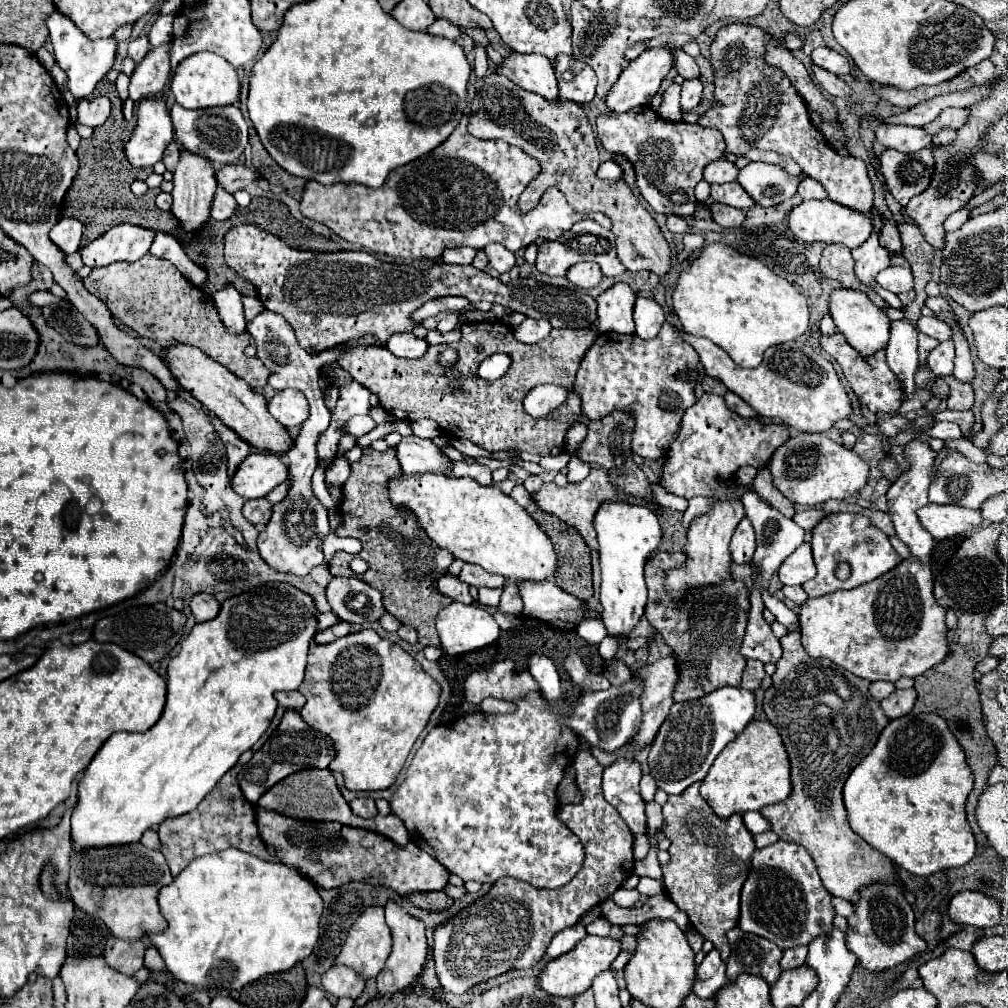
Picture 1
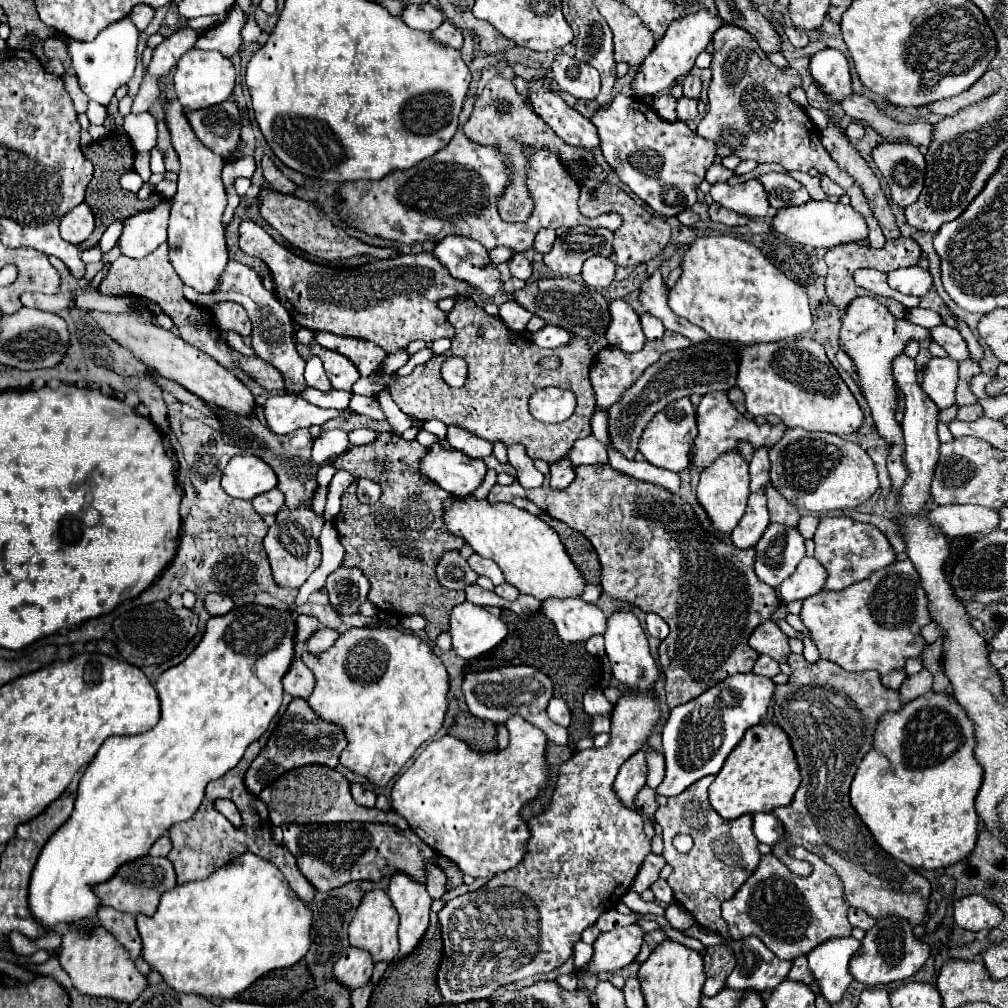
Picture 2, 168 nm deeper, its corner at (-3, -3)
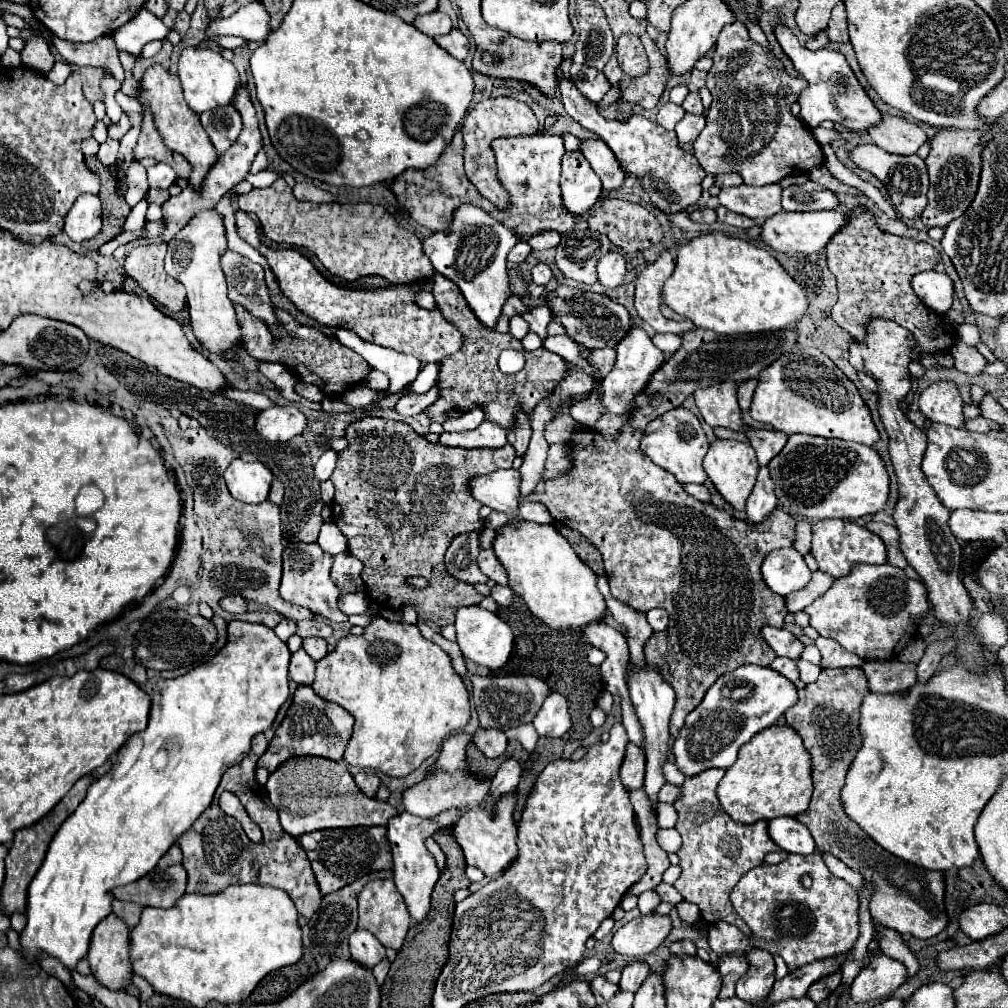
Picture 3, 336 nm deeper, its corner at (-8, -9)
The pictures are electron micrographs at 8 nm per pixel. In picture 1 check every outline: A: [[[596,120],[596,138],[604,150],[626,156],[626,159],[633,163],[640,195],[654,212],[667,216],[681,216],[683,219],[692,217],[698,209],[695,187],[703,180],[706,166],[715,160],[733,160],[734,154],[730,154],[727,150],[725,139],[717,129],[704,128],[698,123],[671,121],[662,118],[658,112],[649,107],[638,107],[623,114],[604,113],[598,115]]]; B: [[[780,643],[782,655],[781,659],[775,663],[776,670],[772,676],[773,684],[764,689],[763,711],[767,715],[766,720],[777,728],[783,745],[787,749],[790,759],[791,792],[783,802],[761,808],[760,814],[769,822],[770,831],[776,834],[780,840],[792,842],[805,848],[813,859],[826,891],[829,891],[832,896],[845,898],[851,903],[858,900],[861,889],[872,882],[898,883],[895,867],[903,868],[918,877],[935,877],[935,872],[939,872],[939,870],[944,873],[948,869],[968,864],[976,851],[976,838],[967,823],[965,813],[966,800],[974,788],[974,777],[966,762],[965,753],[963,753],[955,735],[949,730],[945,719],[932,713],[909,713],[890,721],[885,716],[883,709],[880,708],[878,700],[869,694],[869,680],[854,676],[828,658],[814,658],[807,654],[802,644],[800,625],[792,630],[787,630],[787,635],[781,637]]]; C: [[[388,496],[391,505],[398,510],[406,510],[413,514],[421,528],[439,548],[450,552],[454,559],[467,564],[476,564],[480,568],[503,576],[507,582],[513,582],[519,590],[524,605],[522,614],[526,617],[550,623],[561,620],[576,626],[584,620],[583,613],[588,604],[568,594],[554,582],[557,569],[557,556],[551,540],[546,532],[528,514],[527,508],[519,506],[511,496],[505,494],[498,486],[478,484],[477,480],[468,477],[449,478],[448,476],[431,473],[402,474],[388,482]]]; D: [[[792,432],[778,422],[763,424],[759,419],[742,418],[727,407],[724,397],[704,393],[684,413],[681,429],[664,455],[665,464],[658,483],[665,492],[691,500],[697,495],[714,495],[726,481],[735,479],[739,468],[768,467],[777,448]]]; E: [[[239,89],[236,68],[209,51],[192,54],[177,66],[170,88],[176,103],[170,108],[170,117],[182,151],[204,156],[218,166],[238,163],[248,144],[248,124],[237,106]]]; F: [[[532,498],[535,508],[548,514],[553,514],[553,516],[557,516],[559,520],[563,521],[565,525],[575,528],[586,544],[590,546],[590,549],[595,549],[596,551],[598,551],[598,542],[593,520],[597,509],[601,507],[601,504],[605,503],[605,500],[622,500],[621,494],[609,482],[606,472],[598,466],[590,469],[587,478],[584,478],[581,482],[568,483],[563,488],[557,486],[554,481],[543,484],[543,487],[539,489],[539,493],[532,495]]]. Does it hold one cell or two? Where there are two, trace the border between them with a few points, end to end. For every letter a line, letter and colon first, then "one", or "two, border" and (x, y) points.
A: one
B: two, border (890, 721), (878, 735), (874, 746), (848, 774), (841, 796), (848, 825), (895, 866)
C: two, border (553, 577), (550, 576), (536, 580), (517, 579), (513, 582)
D: one
E: two, border (175, 103), (186, 108), (236, 105)
F: one

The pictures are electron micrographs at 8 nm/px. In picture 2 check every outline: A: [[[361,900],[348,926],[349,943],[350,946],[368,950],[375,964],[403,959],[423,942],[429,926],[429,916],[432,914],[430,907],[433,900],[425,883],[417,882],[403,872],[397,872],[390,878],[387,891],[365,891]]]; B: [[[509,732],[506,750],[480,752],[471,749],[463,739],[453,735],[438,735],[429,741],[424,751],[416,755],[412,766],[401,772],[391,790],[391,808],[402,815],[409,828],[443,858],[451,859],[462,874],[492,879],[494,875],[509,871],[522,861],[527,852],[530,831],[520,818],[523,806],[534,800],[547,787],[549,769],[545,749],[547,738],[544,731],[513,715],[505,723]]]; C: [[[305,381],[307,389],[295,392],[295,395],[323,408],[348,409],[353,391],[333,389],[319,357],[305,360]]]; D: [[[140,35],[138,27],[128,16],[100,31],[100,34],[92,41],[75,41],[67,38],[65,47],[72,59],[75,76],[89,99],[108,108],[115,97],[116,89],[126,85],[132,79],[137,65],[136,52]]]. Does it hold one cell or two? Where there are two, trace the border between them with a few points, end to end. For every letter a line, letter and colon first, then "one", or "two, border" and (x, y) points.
A: two, border (387, 891), (388, 898), (398, 916), (397, 957)
B: one
C: two, border (307, 386), (313, 386), (324, 391), (332, 389)
D: one

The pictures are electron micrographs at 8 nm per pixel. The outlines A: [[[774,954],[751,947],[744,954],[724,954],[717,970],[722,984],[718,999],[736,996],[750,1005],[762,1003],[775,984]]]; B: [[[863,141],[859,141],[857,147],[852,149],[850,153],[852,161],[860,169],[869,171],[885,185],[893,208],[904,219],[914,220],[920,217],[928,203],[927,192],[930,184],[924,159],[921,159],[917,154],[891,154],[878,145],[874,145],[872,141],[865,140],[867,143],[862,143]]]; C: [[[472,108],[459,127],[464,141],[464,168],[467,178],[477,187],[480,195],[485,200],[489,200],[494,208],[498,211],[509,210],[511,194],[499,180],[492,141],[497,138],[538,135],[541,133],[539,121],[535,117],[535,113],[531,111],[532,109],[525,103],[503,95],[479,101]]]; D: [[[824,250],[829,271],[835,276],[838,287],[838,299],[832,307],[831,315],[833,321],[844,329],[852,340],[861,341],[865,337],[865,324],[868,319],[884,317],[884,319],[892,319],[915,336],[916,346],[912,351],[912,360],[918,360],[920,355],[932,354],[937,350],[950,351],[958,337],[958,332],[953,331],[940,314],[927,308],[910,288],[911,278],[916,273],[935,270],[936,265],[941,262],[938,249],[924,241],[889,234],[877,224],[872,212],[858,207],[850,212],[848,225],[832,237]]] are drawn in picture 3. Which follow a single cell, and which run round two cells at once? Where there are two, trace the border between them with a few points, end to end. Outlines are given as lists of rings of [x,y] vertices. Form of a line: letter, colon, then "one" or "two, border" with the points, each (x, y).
A: two, border (744, 954), (743, 956), (748, 966), (747, 970), (735, 983), (736, 995)
B: one
C: one
D: one

